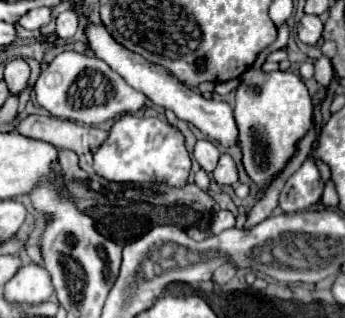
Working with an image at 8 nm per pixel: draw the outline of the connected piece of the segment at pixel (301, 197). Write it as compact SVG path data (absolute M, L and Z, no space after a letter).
M304 160L304 164L286 180L280 192L280 208L284 212L298 212L312 208L324 190L324 182L314 160Z

